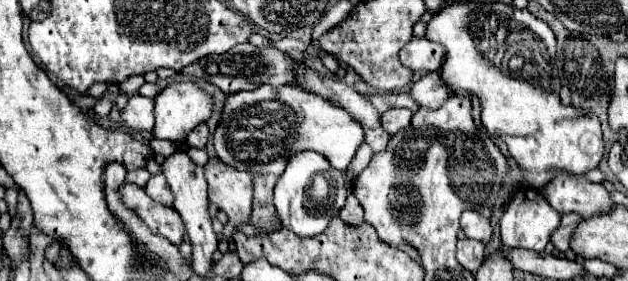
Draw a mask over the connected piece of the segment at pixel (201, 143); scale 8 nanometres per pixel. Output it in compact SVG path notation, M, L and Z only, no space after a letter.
M204 123L204 125L198 125L196 129L192 129L192 133L188 135L186 143L188 143L190 147L204 149L204 147L206 147L206 143L208 143L208 137L210 137L210 131L208 131L208 125Z

